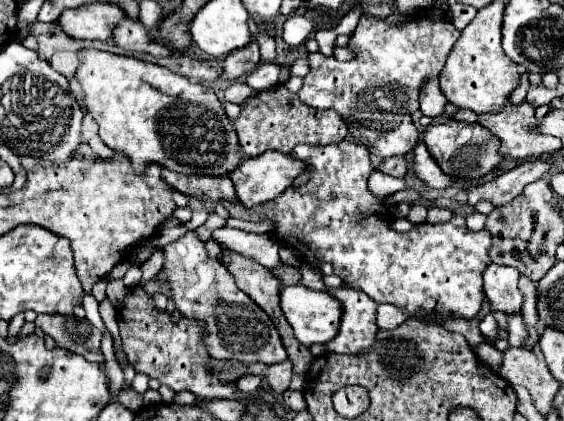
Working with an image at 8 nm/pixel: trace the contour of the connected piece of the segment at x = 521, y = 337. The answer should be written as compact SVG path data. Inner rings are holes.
M515 312L515 314L507 314L507 342L509 346L515 348L525 348L527 350L527 340L529 340L529 332L527 326L523 322L523 312Z

